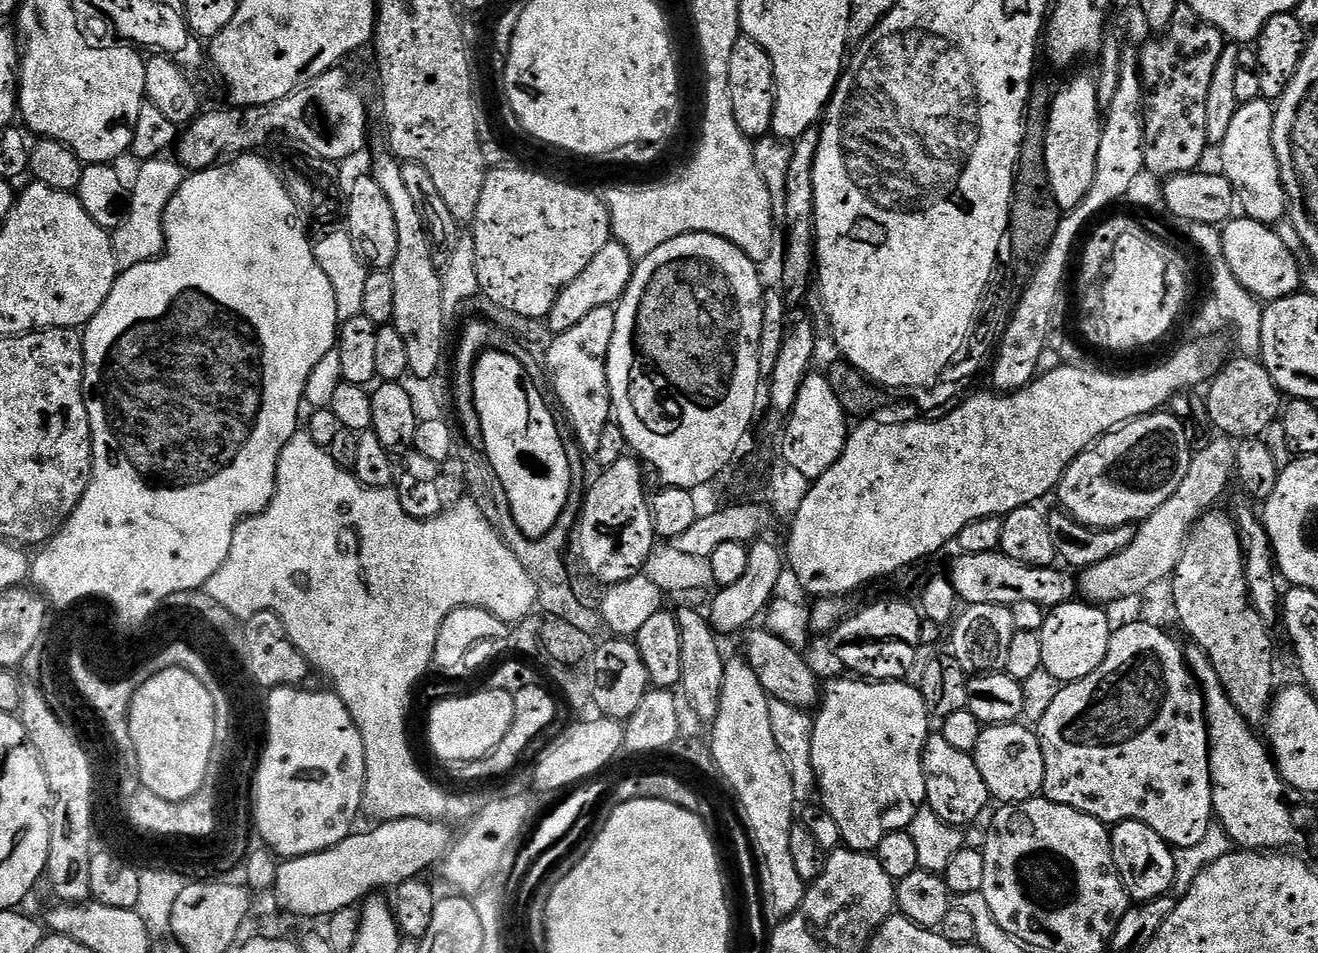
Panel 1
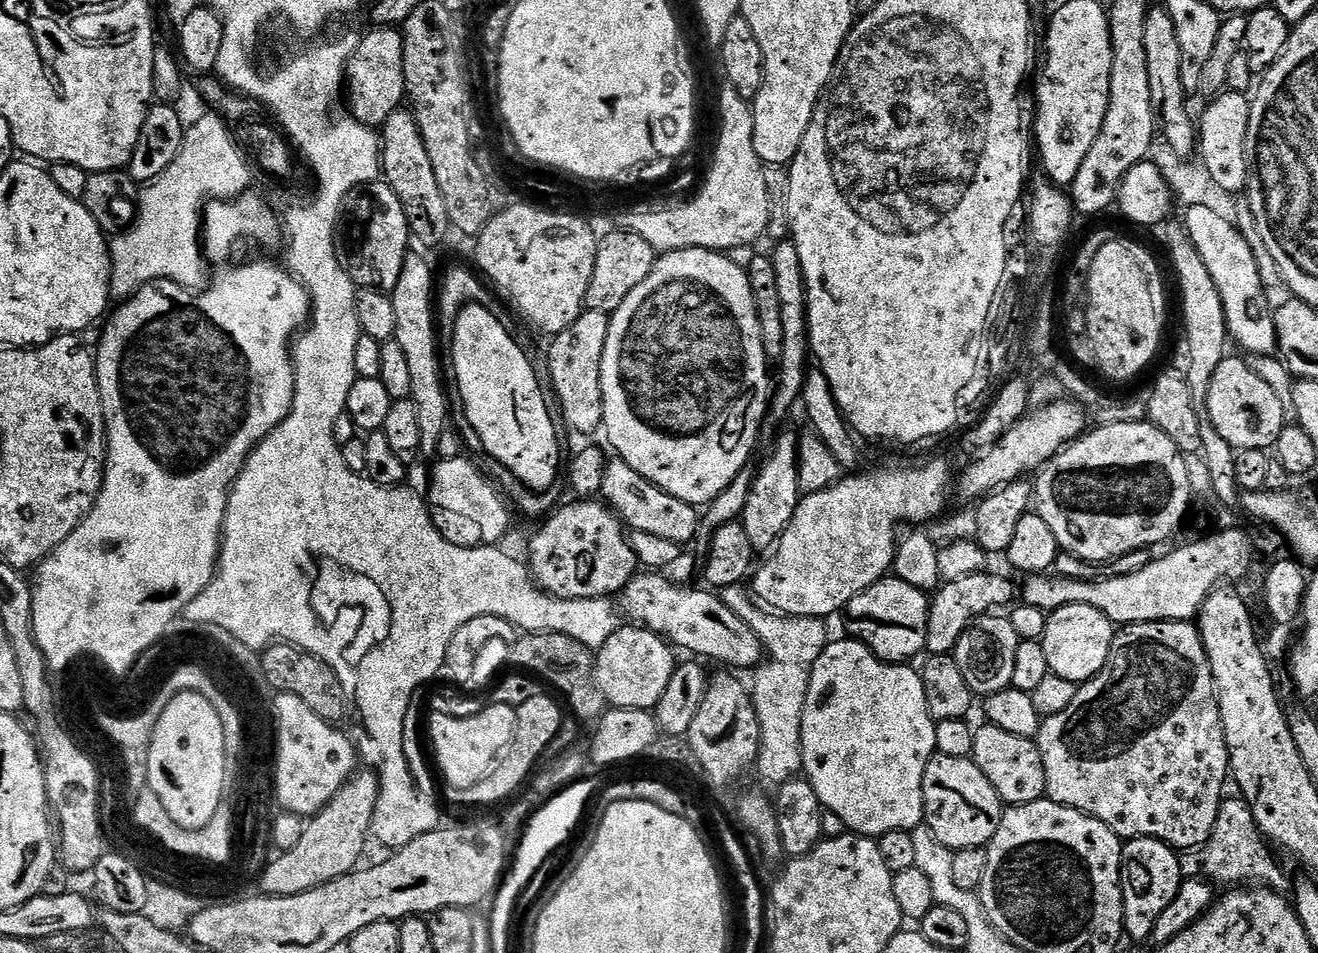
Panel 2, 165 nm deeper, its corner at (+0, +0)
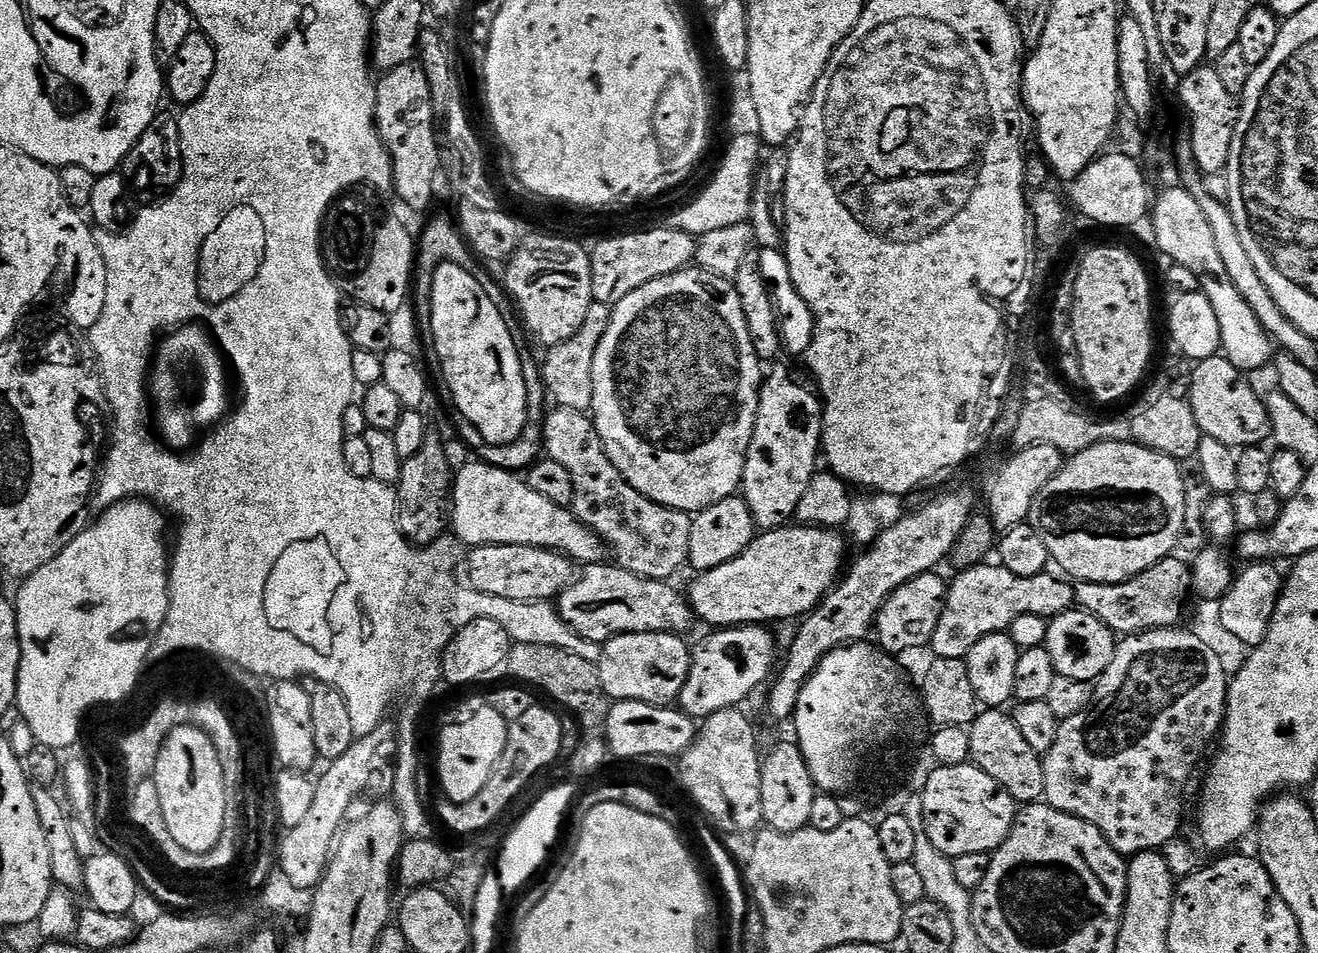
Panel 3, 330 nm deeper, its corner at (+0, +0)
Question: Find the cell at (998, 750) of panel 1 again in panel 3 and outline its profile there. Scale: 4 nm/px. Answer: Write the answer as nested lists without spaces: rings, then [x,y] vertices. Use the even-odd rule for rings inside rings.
[[[984,710],[968,728],[970,734],[970,760],[981,768],[1002,790],[1016,799],[1017,805],[1035,804],[1044,794],[1044,762],[1041,753],[1035,752],[1022,738],[1011,715],[1004,710]]]

